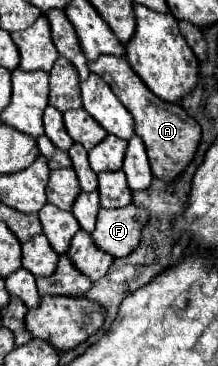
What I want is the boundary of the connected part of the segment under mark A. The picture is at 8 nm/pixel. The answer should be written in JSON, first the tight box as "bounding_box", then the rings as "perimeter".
{"bounding_box":[89,56,201,182],"perimeter":[[[99,56],[97,62],[89,62],[89,70],[99,74],[121,100],[121,104],[131,112],[135,120],[137,136],[143,138],[147,146],[147,156],[151,162],[151,172],[155,178],[171,182],[189,166],[195,150],[201,142],[201,128],[193,116],[189,116],[179,104],[169,104],[151,94],[151,90],[141,82],[125,58]]]}

